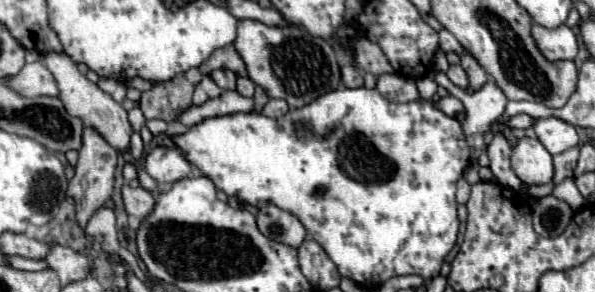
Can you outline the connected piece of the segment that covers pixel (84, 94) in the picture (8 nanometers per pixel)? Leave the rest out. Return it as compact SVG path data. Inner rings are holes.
M57 52L43 54L43 64L47 66L47 70L57 80L59 98L65 104L67 112L71 112L71 116L81 118L85 126L91 126L93 130L97 130L115 150L127 150L129 148L129 136L131 136L133 128L127 120L125 108L119 102L115 102L107 92L103 92L97 84L87 80L87 76L79 72L77 64L65 52L61 52L61 54L57 54Z

